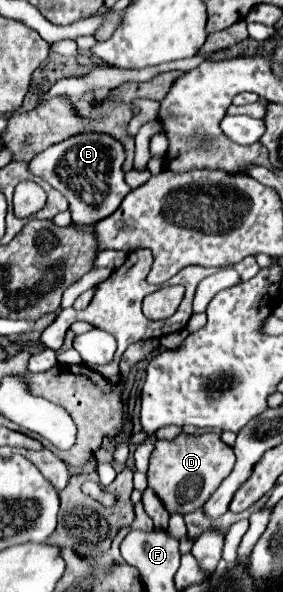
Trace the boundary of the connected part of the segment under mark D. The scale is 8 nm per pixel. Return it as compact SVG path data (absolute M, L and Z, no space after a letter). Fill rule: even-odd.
M181 432L173 440L157 440L155 452L149 464L149 488L157 492L165 508L173 512L189 514L201 508L215 488L231 474L235 466L233 448L223 444L219 434L185 434Z

